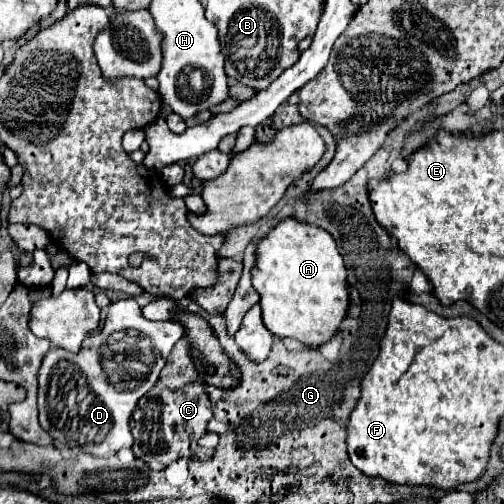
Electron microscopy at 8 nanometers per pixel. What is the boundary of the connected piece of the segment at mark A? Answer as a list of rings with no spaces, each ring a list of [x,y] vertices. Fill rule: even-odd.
[[[295,218],[279,222],[267,236],[257,244],[257,264],[251,270],[253,286],[259,292],[259,306],[263,310],[263,322],[271,334],[277,338],[293,338],[303,342],[309,348],[319,348],[329,342],[349,310],[349,288],[347,288],[347,270],[345,262],[337,250],[337,244],[329,232],[323,228],[303,224]]]

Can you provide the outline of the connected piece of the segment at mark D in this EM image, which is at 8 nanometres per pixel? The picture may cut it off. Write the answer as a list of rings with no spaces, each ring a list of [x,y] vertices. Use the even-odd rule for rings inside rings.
[[[123,298],[109,304],[105,326],[99,334],[89,336],[79,354],[71,354],[61,348],[51,348],[39,368],[39,424],[55,438],[59,436],[67,446],[79,446],[83,452],[105,458],[123,448],[131,448],[133,436],[129,430],[129,416],[135,410],[139,398],[147,394],[159,380],[159,372],[169,356],[173,344],[183,338],[183,326],[177,320],[151,322],[141,314],[135,298]]]

